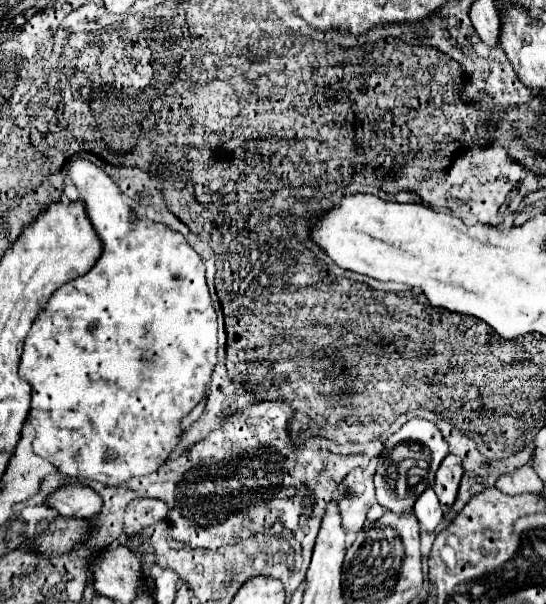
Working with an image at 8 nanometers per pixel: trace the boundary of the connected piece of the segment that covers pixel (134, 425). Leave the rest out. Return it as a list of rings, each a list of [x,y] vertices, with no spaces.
[[[73,156],[65,162],[63,174],[65,174],[63,194],[71,202],[81,200],[85,204],[87,216],[93,228],[97,230],[99,238],[103,240],[103,254],[87,274],[75,280],[69,280],[67,284],[57,288],[57,292],[53,292],[45,308],[39,312],[25,340],[25,352],[19,364],[19,376],[25,378],[33,386],[31,424],[35,428],[35,440],[33,440],[35,454],[47,458],[63,476],[77,478],[77,480],[89,480],[89,482],[101,482],[107,486],[119,486],[133,476],[145,476],[145,474],[155,472],[179,444],[179,438],[183,434],[179,428],[179,422],[203,400],[205,386],[211,380],[213,368],[217,364],[217,314],[215,314],[215,308],[213,308],[213,302],[211,302],[211,296],[205,284],[205,266],[201,258],[197,256],[197,252],[187,244],[187,240],[179,232],[173,232],[171,228],[163,224],[149,226],[143,220],[139,220],[137,224],[131,224],[129,222],[131,208],[127,200],[123,198],[119,186],[93,162],[81,156]]]

